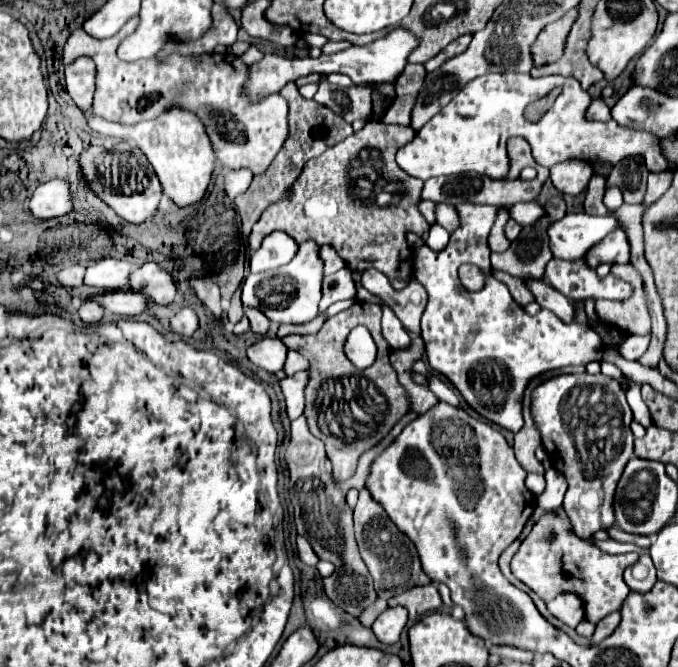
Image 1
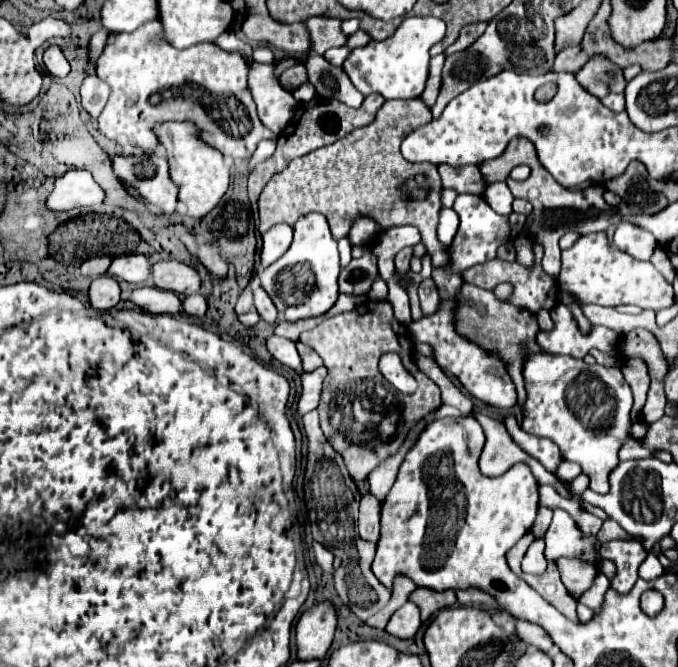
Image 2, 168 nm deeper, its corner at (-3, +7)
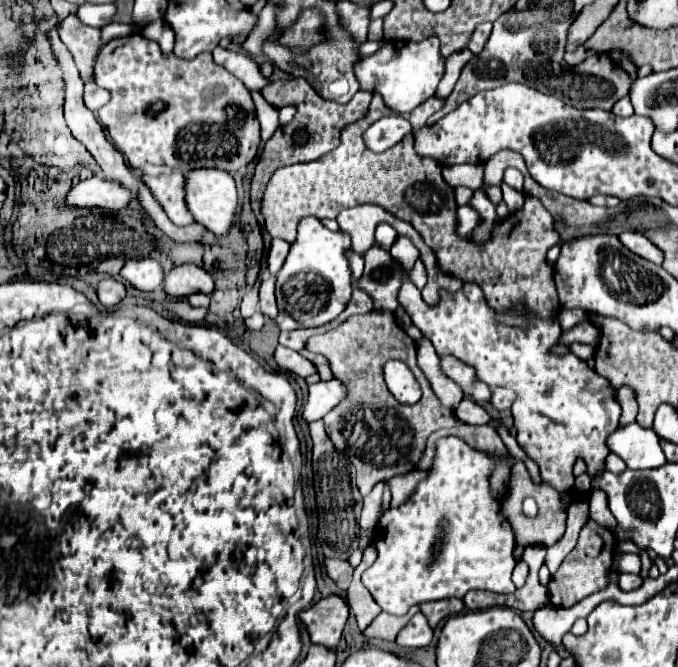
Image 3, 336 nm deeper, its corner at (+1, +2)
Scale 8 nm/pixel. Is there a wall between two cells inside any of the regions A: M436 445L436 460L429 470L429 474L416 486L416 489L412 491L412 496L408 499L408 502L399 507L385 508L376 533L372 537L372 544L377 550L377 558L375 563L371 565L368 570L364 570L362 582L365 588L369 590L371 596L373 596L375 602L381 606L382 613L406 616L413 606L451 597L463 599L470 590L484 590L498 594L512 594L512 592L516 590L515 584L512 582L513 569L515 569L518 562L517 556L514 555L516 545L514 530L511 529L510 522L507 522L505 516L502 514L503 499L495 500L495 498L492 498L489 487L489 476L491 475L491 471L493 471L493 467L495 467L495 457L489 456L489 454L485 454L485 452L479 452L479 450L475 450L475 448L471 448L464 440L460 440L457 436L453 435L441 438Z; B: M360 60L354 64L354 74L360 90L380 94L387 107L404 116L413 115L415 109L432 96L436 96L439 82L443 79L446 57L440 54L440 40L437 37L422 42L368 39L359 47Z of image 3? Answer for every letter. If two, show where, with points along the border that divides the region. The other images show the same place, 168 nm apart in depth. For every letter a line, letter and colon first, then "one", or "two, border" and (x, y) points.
A: one
B: two, border (387, 43), (371, 54), (360, 57)

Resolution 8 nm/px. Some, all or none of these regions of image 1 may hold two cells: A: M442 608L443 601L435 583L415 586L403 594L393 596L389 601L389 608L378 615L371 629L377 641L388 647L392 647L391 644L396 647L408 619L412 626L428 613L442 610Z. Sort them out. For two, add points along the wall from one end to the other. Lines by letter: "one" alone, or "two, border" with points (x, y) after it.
A: two, border (389, 607), (403, 605), (407, 609), (409, 618)

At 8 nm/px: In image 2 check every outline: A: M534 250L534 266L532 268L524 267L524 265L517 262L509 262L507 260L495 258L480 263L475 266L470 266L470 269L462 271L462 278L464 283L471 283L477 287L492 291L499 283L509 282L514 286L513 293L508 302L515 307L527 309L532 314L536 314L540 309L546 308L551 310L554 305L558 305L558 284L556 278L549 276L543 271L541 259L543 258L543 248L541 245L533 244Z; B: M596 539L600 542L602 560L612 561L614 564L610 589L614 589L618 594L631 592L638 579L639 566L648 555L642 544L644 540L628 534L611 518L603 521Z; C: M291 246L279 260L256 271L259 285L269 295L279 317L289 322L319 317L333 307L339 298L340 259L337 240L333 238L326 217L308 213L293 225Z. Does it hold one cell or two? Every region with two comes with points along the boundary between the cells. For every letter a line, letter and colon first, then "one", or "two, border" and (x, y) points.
A: one
B: two, border (641, 543), (633, 539), (612, 539), (600, 544)
C: one

